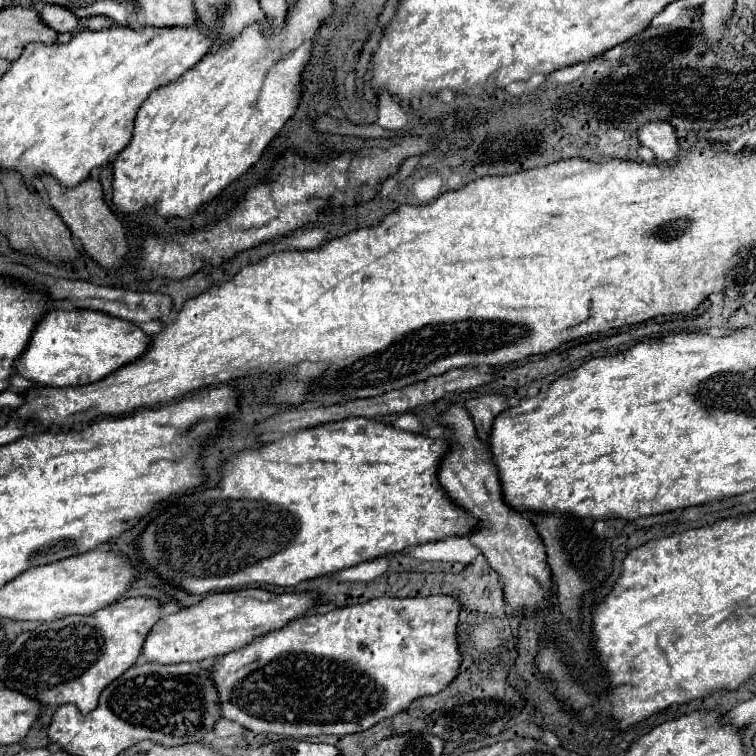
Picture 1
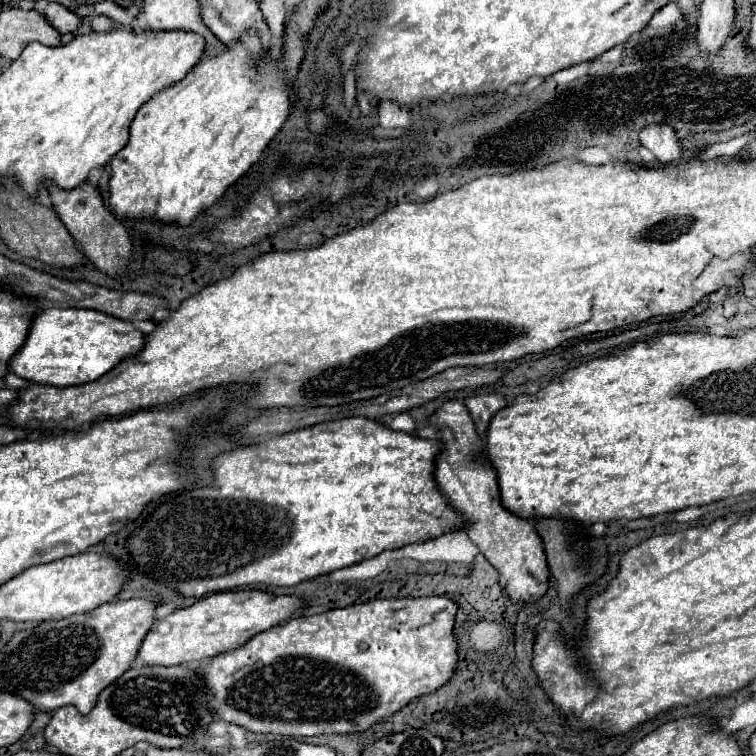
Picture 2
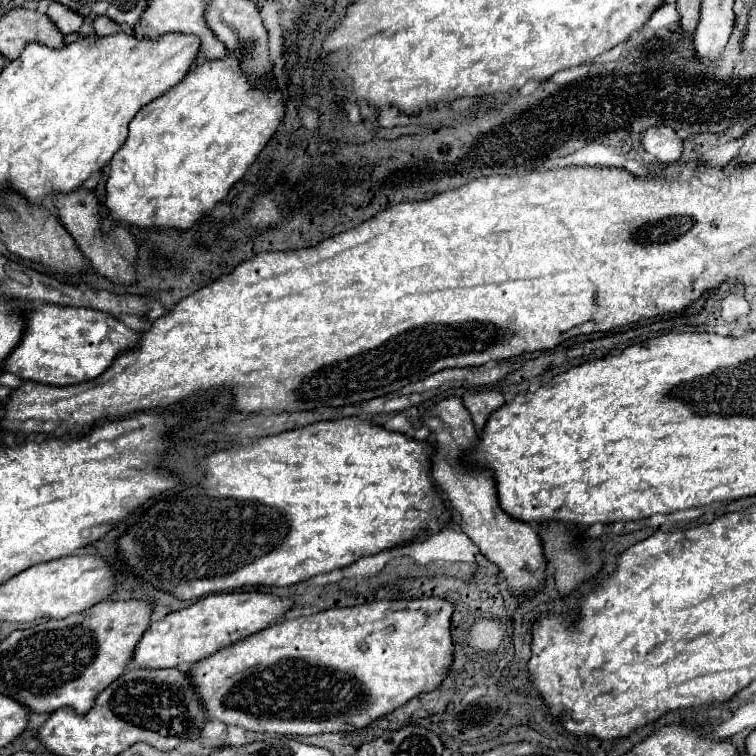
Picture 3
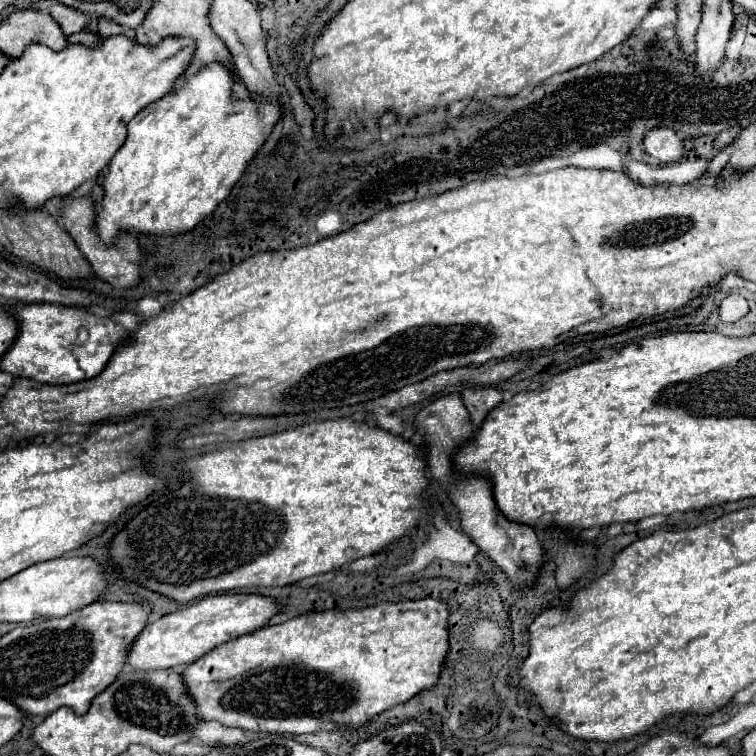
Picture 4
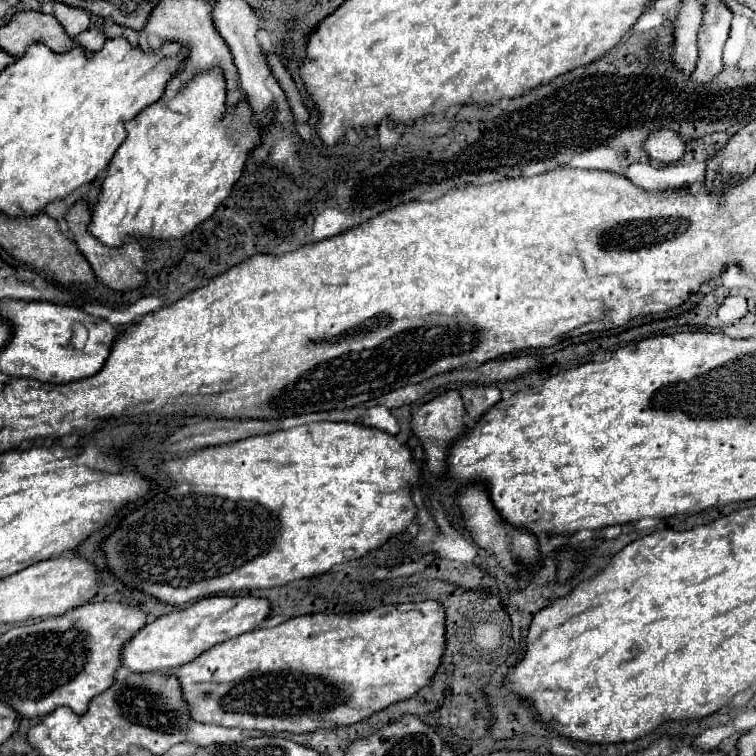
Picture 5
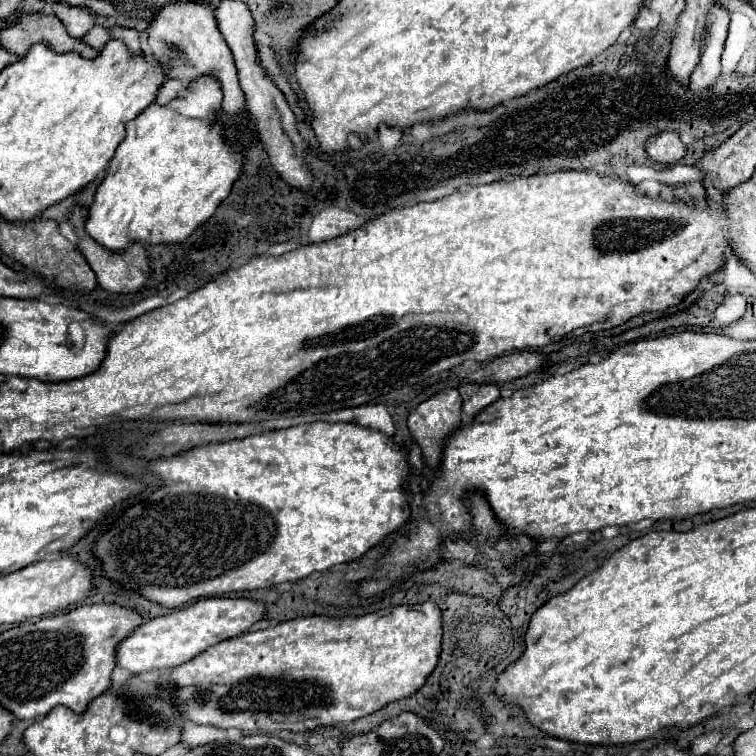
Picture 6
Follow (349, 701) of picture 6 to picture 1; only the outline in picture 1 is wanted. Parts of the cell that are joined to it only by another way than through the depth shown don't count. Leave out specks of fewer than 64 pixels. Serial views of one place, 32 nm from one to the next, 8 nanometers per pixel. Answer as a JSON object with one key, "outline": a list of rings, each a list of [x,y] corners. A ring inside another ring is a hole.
{"outline":[[[452,596],[378,598],[366,604],[338,608],[328,614],[302,616],[256,642],[234,650],[212,666],[220,694],[222,718],[234,720],[256,734],[308,738],[320,734],[346,736],[364,732],[392,718],[422,696],[442,692],[456,676],[462,662],[456,642],[460,604]]]}

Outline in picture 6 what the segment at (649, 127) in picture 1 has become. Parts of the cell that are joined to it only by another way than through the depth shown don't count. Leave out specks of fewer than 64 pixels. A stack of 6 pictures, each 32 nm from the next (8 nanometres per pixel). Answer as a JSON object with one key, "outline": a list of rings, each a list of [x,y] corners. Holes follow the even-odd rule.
{"outline":[[[658,132],[658,134],[648,138],[646,152],[648,152],[650,160],[654,160],[656,164],[670,166],[670,164],[676,164],[676,162],[680,162],[684,158],[686,146],[682,144],[678,134],[674,134],[674,132]]]}

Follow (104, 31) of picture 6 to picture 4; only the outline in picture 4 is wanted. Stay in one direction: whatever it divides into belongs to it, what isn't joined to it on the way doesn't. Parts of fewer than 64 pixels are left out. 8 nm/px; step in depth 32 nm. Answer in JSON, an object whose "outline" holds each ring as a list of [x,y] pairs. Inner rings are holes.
{"outline":[[[78,32],[78,34],[72,34],[68,38],[70,44],[74,42],[82,42],[82,44],[88,44],[88,46],[96,46],[100,42],[100,36],[96,32]]]}

